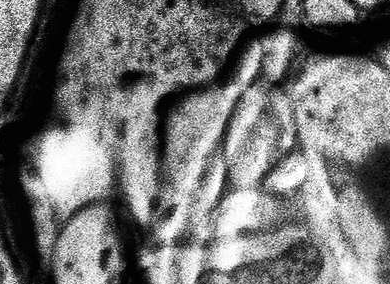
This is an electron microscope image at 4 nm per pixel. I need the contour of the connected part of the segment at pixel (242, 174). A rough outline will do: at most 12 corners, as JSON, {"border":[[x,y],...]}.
{"border":[[255,82],[226,133],[228,183],[257,190],[295,153],[285,89]]}

